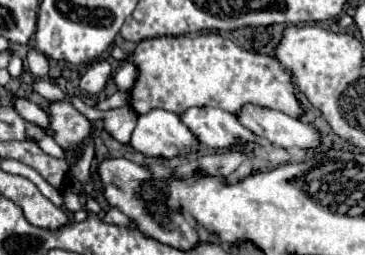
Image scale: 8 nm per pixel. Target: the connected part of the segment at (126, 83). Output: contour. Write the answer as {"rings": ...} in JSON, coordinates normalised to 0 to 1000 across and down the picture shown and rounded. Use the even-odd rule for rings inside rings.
{"rings":[[[342,247],[315,294],[310,294],[310,325],[326,357],[353,357],[364,341],[364,318],[375,302],[375,271],[364,247]]]}

